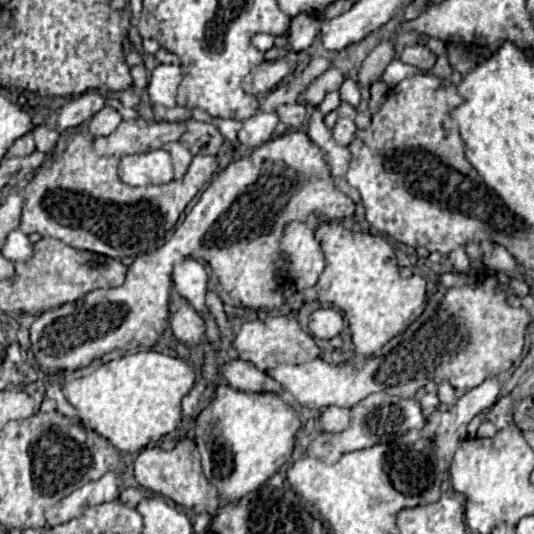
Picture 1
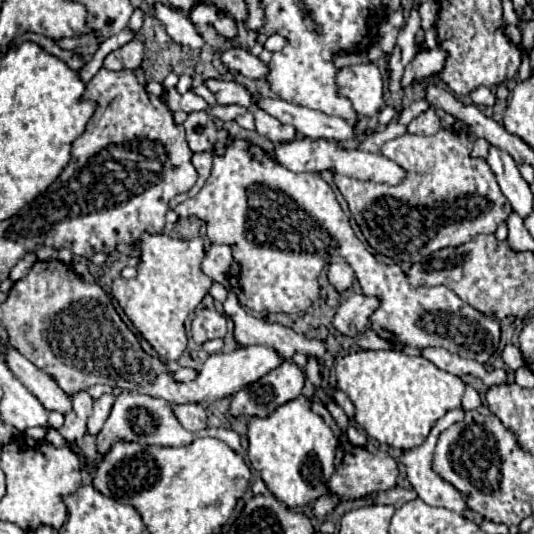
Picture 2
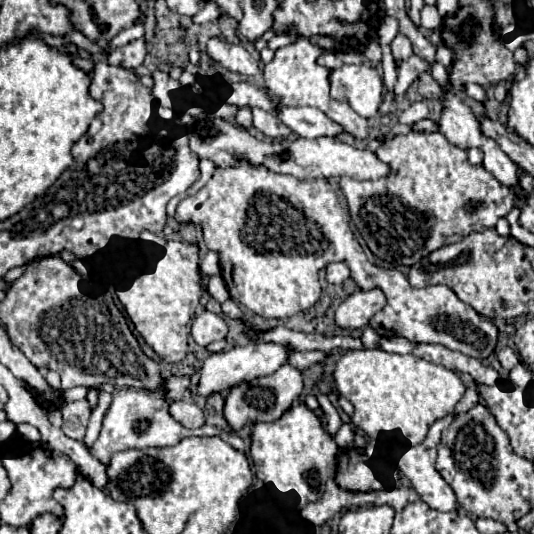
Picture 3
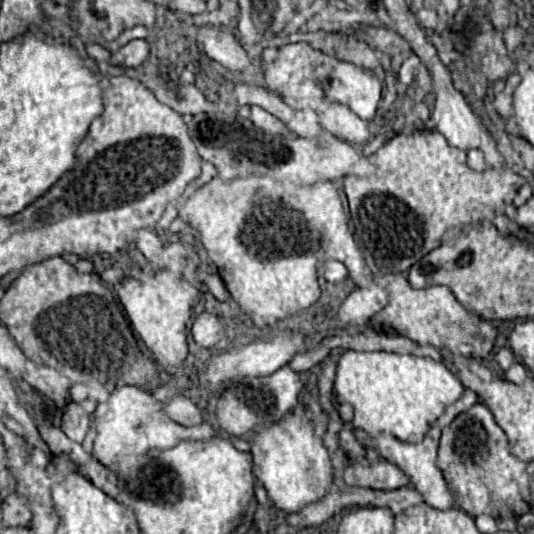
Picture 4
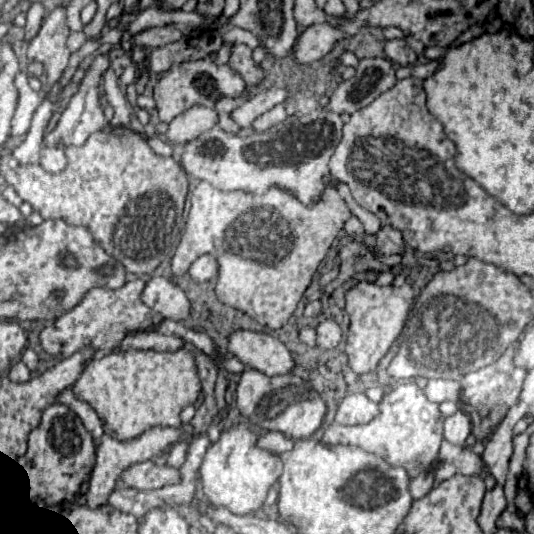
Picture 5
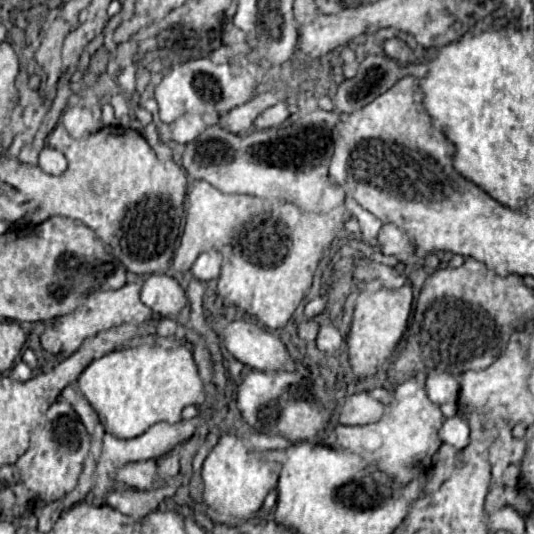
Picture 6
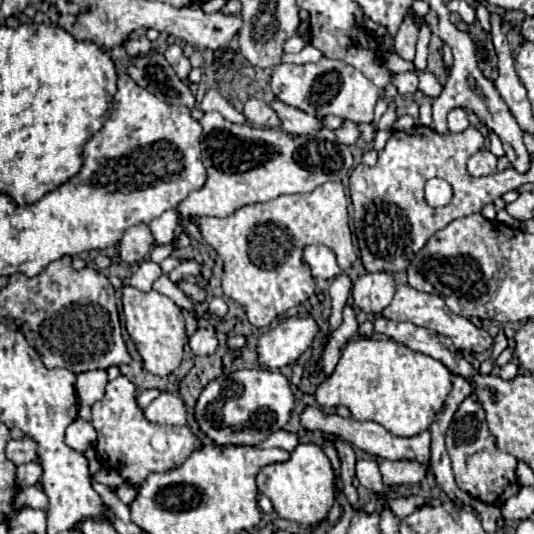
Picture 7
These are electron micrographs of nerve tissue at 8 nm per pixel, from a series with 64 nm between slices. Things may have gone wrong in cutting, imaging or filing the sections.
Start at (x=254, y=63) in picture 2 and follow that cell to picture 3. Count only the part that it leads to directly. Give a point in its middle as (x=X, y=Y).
(x=233, y=57)

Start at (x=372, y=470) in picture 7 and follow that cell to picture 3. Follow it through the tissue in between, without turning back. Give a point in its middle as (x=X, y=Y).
(x=345, y=440)

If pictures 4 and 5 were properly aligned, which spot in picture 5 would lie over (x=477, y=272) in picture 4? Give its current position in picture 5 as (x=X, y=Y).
(x=56, y=272)

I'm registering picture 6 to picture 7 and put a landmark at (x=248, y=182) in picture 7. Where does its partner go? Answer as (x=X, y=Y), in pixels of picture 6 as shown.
(x=285, y=182)

